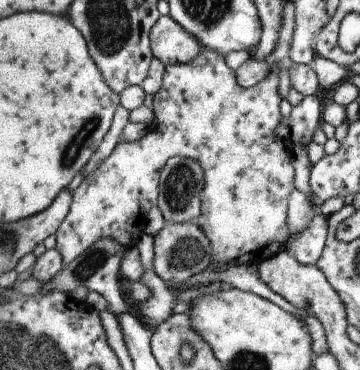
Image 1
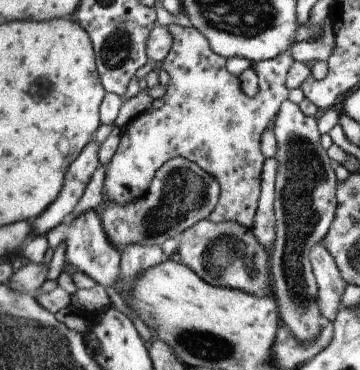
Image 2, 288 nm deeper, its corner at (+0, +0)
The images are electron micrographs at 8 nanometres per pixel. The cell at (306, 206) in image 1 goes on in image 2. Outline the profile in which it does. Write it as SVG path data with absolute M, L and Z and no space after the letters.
M283 100L275 120L273 136L277 144L277 176L275 176L275 242L269 252L271 266L271 298L275 300L281 324L303 344L313 340L321 330L321 314L317 308L317 286L309 266L309 250L323 242L337 208L335 164L321 148L317 116L303 116L299 106Z

